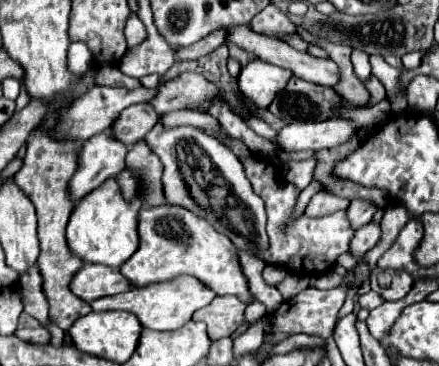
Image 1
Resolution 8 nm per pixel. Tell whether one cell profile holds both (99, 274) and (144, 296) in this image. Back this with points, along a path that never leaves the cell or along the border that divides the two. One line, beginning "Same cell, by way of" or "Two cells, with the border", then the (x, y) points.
Two cells, with the border (91, 304), (95, 299), (100, 299), (101, 297), (126, 293), (129, 289), (132, 289), (132, 286)

